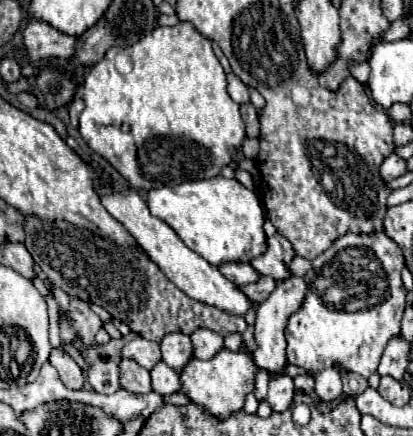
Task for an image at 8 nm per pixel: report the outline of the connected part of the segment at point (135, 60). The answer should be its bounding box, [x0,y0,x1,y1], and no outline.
[78,23,246,189]

